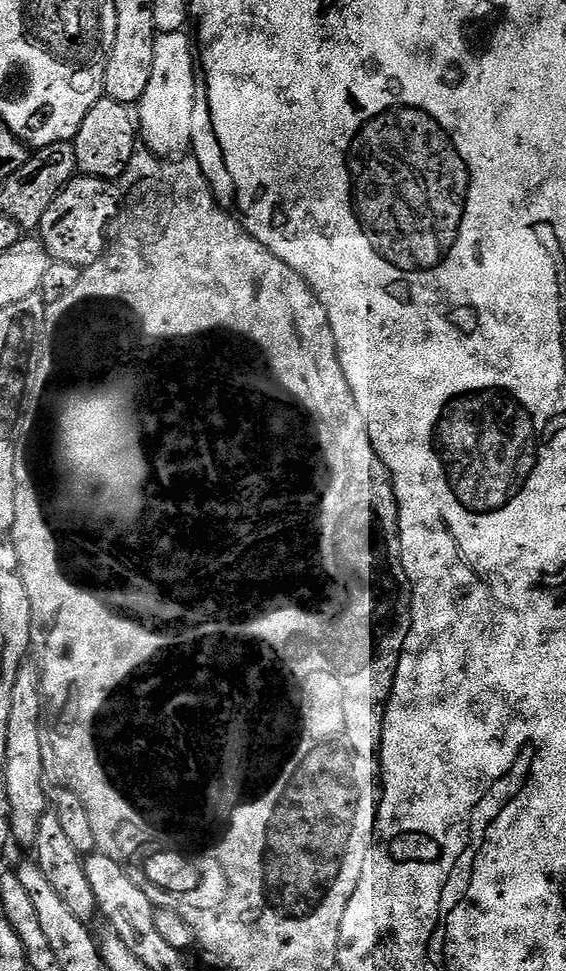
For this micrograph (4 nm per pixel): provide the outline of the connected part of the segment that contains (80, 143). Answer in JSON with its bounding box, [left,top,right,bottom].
[76,98,138,181]

